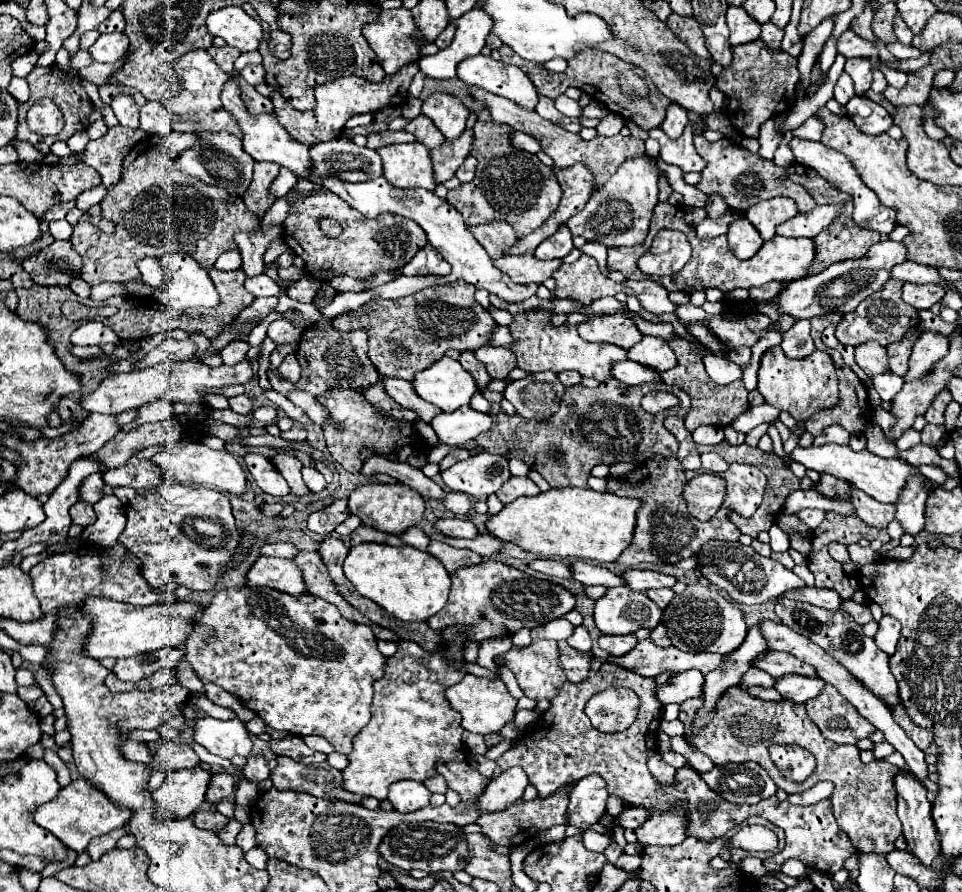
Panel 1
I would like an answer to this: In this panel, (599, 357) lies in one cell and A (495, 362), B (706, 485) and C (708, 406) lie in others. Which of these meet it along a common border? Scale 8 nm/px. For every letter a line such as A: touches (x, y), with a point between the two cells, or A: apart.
A: touches (515, 357)
B: apart
C: apart

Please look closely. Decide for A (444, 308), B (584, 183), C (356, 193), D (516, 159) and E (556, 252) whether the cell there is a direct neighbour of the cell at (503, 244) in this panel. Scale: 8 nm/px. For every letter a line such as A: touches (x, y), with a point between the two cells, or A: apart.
A: apart
B: touches (513, 247)
C: touches (480, 244)
D: touches (496, 221)
E: apart

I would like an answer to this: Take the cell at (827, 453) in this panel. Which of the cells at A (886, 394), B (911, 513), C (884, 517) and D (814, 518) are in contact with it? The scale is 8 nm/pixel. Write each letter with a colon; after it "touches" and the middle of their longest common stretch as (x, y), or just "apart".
A: apart
B: touches (905, 487)
C: touches (873, 496)
D: apart

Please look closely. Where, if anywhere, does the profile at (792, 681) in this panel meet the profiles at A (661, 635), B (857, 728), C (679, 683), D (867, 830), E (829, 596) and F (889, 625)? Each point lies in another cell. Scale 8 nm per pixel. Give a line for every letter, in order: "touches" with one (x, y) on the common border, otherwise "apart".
A: apart
B: touches (817, 694)
C: apart
D: touches (794, 701)
E: apart
F: apart

